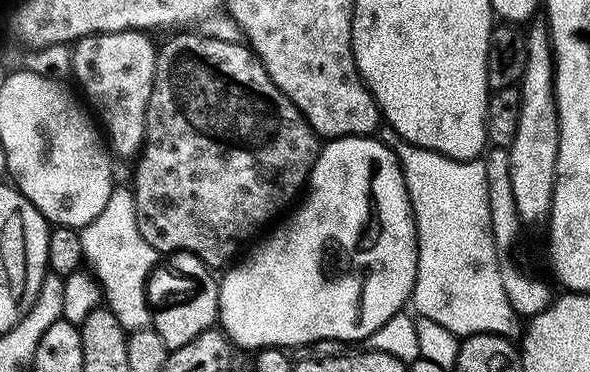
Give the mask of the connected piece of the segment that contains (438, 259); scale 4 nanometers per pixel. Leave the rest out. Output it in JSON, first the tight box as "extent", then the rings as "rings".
{"extent":[394,141,522,338],"rings":[[[409,141],[395,144],[394,156],[400,160],[416,221],[416,282],[410,298],[416,304],[415,312],[457,335],[497,333],[515,338],[522,321],[510,305],[499,275],[484,161],[455,161]]]}

